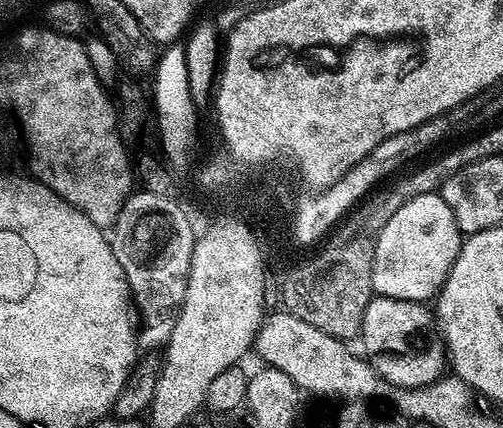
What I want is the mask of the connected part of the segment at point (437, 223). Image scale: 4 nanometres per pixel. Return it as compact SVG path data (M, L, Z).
M438 192L420 194L396 214L385 217L382 229L374 240L372 286L379 296L397 300L420 300L437 297L464 243L464 234L456 226L448 202Z

